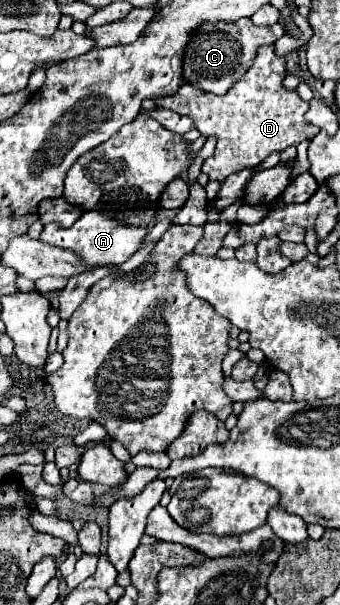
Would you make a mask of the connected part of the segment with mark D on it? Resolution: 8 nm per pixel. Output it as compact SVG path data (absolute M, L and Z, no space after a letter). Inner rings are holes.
M262 45L254 63L228 89L228 93L214 95L184 83L178 93L158 97L154 103L156 107L192 117L194 129L198 129L204 139L216 137L214 155L202 163L202 173L206 173L210 179L224 181L232 173L256 167L274 151L284 151L286 147L298 145L304 139L310 141L320 131L304 121L308 103L302 101L296 91L290 91L282 85L286 75L286 59L276 55L274 45Z

